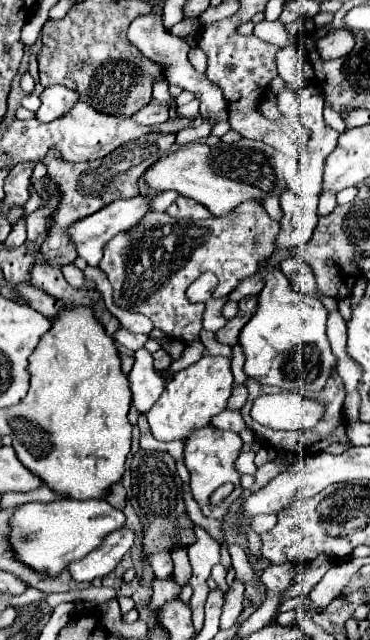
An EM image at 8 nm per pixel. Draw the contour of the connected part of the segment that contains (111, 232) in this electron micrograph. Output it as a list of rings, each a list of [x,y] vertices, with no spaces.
[[[137,195],[133,199],[119,199],[115,203],[109,203],[107,207],[103,207],[99,213],[89,215],[87,219],[81,219],[77,223],[73,223],[73,227],[69,227],[69,235],[77,245],[77,253],[79,257],[83,257],[87,261],[87,265],[91,267],[99,267],[101,255],[103,255],[103,245],[113,239],[117,233],[129,231],[135,225],[141,223],[141,219],[151,211],[151,195]]]

